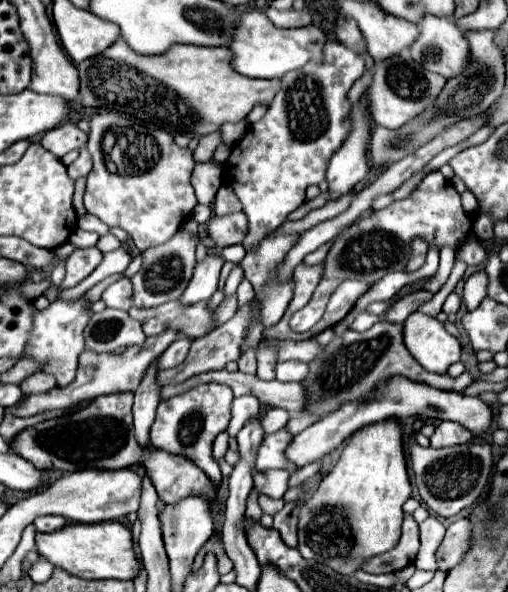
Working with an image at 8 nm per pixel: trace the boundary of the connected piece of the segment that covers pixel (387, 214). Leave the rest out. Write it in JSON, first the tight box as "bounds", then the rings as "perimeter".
{"bounds":[289,172,473,332],"perimeter":[[[441,172],[427,174],[421,180],[421,184],[415,188],[415,192],[411,192],[407,198],[397,200],[383,210],[377,210],[371,218],[351,226],[335,240],[333,248],[325,258],[323,280],[319,282],[309,304],[303,310],[295,312],[295,316],[291,316],[289,322],[291,328],[295,332],[307,332],[313,324],[317,324],[325,312],[329,296],[345,278],[357,278],[375,284],[385,274],[401,270],[407,262],[409,244],[415,236],[425,238],[427,244],[433,244],[437,248],[445,244],[457,248],[463,242],[463,238],[471,232],[471,226],[473,220],[463,212],[461,196],[455,192],[453,184],[445,182]]]}

